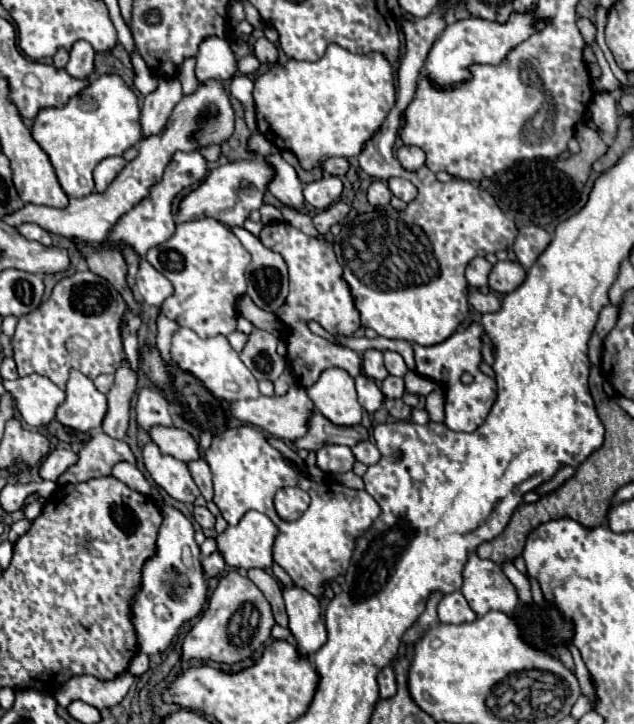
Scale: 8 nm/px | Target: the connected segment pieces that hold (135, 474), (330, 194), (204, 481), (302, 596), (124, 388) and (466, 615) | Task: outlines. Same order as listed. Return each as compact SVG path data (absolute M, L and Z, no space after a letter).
M119 462L119 464L115 464L113 476L115 476L117 480L121 480L123 484L127 484L131 490L137 490L137 492L147 494L147 496L151 494L151 486L149 486L147 478L141 474L141 470L139 470L137 466L133 466L133 464L129 464L129 462Z
M325 176L317 182L305 184L305 188L303 188L305 200L317 210L325 210L331 204L335 204L339 200L341 192L343 192L343 184L337 176Z
M199 458L199 460L195 460L195 462L189 462L187 466L189 466L189 472L191 472L195 484L199 486L203 498L205 498L207 502L213 500L213 484L211 484L211 472L209 472L207 462L205 462L203 458Z
M297 586L285 588L283 598L289 616L289 630L297 640L297 652L299 656L311 656L327 640L319 600Z
M125 358L115 372L113 388L107 394L109 410L101 426L101 430L109 434L111 438L119 438L119 440L125 438L127 426L129 426L131 400L135 396L135 390L137 390L137 372L131 368L129 360Z
M461 592L443 596L437 606L437 616L445 624L463 624L463 622L473 622L477 618L477 614L469 608Z

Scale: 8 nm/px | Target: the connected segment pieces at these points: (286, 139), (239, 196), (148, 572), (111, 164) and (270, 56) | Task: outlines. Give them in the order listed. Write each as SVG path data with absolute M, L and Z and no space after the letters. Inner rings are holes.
M329 46L325 56L317 62L289 60L283 66L275 66L255 80L255 112L259 132L277 148L293 152L305 170L319 166L325 158L359 156L365 142L383 124L387 112L395 104L395 82L393 66L381 52L353 54L349 50Z
M251 158L251 160L239 160L223 164L209 172L209 176L203 180L203 184L197 186L189 196L183 198L177 214L177 222L189 222L189 220L201 220L201 218L215 218L223 222L225 226L243 226L251 210L259 210L263 194L273 180L275 170L265 158Z
M165 504L161 510L163 524L157 536L157 550L155 556L143 564L141 588L131 604L131 624L135 628L137 644L143 654L163 652L171 644L177 630L201 612L209 590L199 560L201 550L193 538L193 524L169 504ZM155 606L165 606L169 612L153 612Z
M113 156L113 158L105 158L95 166L93 178L95 178L95 188L99 192L105 192L105 188L115 180L115 176L123 170L125 166L125 158L123 156Z
M259 38L255 42L255 56L263 64L275 64L277 58L279 58L279 52L277 52L277 48L267 38Z

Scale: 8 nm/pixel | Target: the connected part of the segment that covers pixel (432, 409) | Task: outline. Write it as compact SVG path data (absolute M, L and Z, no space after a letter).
M433 390L429 396L427 396L427 412L431 416L433 422L443 422L443 404L445 404L445 396L443 396L443 390Z

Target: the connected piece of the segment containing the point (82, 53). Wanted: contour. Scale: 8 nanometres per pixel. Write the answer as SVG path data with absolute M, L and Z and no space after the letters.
M79 40L69 54L69 62L67 62L65 70L71 76L75 76L77 80L87 80L93 76L93 58L95 58L95 52L93 52L91 44Z

